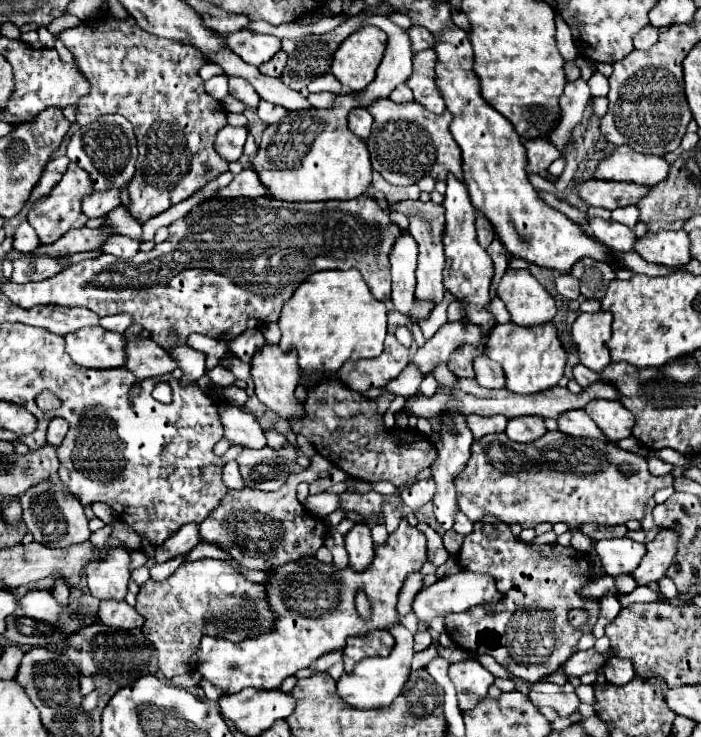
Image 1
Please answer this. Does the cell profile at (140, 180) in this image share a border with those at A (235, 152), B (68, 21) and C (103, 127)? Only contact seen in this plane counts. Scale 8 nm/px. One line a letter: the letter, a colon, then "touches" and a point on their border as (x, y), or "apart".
A: touches (215, 148)
B: touches (68, 28)
C: touches (133, 133)

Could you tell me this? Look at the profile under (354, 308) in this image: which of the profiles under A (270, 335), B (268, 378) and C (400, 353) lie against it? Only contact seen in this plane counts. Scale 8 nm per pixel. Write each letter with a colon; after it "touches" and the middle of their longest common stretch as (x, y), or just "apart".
A: touches (280, 332)
B: touches (295, 355)
C: touches (367, 357)

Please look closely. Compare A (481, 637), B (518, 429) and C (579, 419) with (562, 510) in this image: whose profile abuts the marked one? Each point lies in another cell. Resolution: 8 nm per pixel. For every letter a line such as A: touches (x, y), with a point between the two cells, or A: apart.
A: touches (482, 518)
B: touches (523, 442)
C: touches (580, 436)

